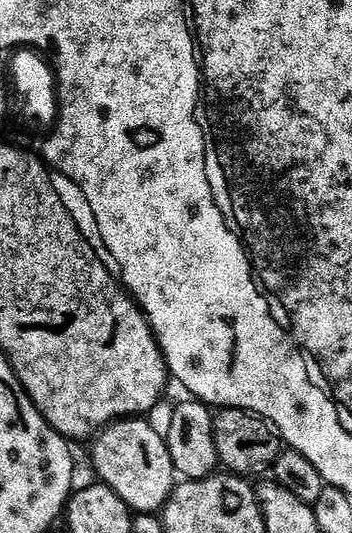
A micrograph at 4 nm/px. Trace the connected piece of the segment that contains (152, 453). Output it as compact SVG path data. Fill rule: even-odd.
M146 417L121 418L95 435L91 446L91 462L99 473L98 481L107 486L132 511L154 514L162 511L177 485L175 465L169 456L166 437L147 423Z

